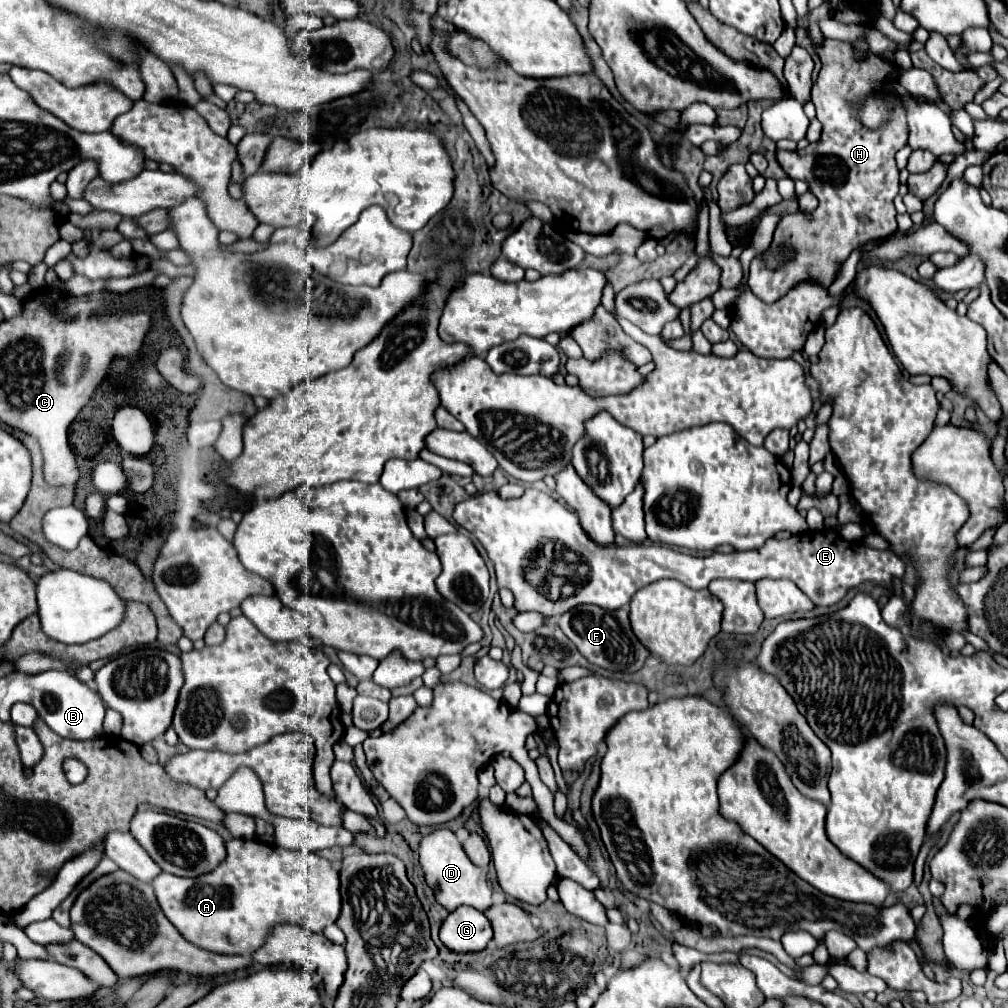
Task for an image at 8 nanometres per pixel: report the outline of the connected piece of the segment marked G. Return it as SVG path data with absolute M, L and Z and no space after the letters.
M463 905L449 913L439 937L453 951L481 951L493 939L493 929L483 911Z

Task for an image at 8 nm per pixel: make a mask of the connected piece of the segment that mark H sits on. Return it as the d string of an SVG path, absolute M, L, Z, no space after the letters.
M827 39L825 45L817 51L823 61L823 67L817 81L813 83L811 95L813 95L813 105L817 109L817 119L823 125L821 139L797 151L777 149L777 161L781 169L787 173L787 177L801 179L809 185L809 191L817 195L819 205L811 213L795 213L779 221L773 237L777 237L779 241L789 241L789 245L797 249L795 257L785 264L785 269L777 269L777 273L769 273L769 269L765 269L763 265L757 265L757 261L750 264L749 287L765 303L774 303L777 299L781 299L783 293L787 295L789 287L799 285L805 279L809 281L815 279L815 283L829 287L836 278L838 267L849 257L849 253L855 247L859 247L861 243L869 239L889 237L897 231L893 199L899 191L899 169L895 165L895 153L907 145L909 127L905 121L905 113L903 109L897 107L887 125L883 125L879 131L869 131L853 117L853 109L851 109L851 101L859 101L863 95L885 93L885 79L891 81L895 77L895 67L889 61L879 59L877 55L869 55L865 61L859 61L853 57L851 45L843 41Z

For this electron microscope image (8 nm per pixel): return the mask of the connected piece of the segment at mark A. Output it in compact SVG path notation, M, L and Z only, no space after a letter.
M233 839L227 843L227 859L215 869L215 873L207 873L205 877L197 877L197 879L183 879L183 877L177 877L177 875L171 875L171 873L159 873L155 879L153 879L153 887L155 887L155 895L157 895L157 901L163 909L163 913L167 915L167 919L179 929L179 933L187 939L187 941L193 941L195 945L199 947L205 947L209 951L215 951L215 953L237 953L237 955L251 955L253 951L257 951L271 927L279 925L279 923L299 923L303 927L307 927L309 931L313 933L321 933L323 927L331 925L337 921L339 917L339 911L341 911L341 895L339 895L339 871L331 867L331 861L327 861L325 857L319 857L317 853L313 851L289 851L289 849L283 849L279 845L269 845L269 843L261 843L261 841L249 841L249 839Z

